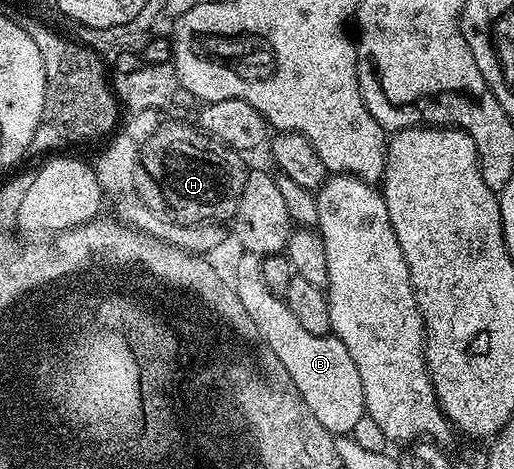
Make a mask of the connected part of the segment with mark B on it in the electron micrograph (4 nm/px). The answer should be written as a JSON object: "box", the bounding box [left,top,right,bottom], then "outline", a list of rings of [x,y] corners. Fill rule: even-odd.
{"box":[233,252,366,436],"outline":[[[244,252],[233,271],[236,291],[259,331],[260,340],[281,360],[315,419],[334,436],[349,435],[366,414],[364,386],[349,349],[334,335],[314,335],[301,325],[287,303],[268,289],[262,277],[260,256]]]}

